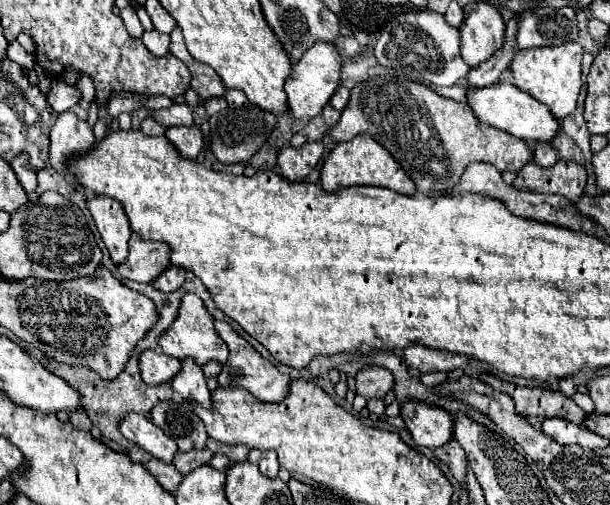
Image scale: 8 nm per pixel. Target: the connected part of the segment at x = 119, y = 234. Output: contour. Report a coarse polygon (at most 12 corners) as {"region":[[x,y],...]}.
{"region":[[87,193],[87,209],[115,265],[133,235],[117,199]]}

